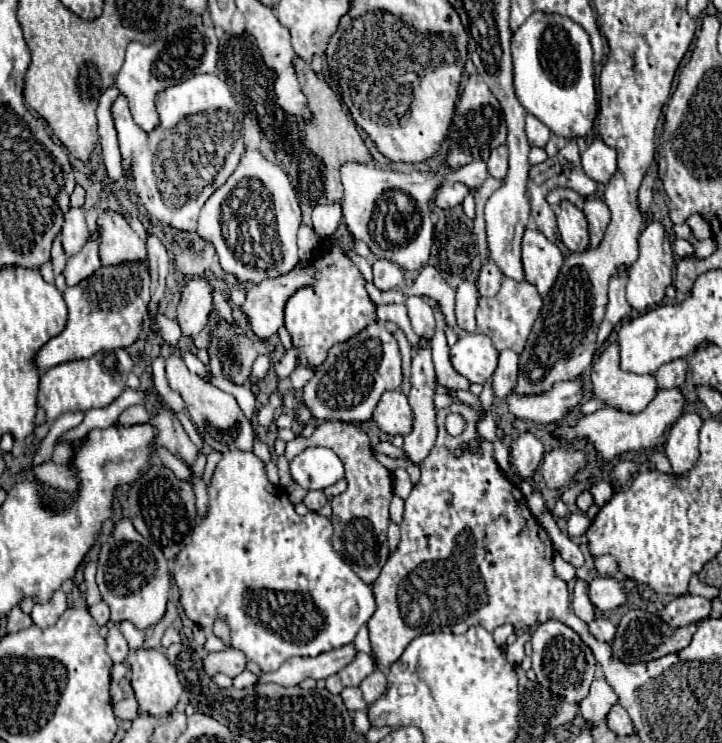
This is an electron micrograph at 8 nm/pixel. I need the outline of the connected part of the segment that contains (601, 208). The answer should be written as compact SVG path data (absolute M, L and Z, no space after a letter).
M587 197L587 199L585 199L583 213L585 213L587 221L589 221L591 247L597 247L597 243L603 239L603 235L605 235L605 229L607 229L607 225L609 225L611 211L609 211L609 207L607 207L607 205L605 205L601 199Z

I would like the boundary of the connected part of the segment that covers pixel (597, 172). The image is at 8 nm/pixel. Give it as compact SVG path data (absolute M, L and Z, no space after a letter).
M595 139L587 147L587 151L581 155L581 161L583 161L585 173L593 181L603 183L603 185L607 185L609 179L613 177L613 173L617 171L617 155L601 139Z

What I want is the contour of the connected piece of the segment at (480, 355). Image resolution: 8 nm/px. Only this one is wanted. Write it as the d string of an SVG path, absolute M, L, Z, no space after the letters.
M461 333L459 341L451 347L451 365L459 375L467 377L469 383L485 383L493 375L493 371L497 367L497 351L495 351L493 343L489 343L487 335Z

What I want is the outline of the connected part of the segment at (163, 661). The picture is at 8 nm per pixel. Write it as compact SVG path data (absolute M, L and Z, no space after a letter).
M139 649L129 653L129 671L131 671L131 685L135 691L135 697L139 701L139 709L151 717L163 717L167 715L181 699L183 685L177 679L175 667L167 661L167 657L161 651L155 649Z

